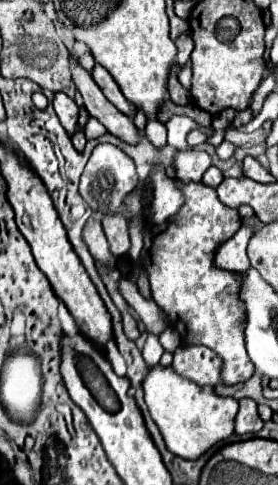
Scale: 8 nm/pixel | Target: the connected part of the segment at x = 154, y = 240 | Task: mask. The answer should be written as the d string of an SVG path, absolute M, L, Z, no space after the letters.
M192 183L192 185L176 185L182 189L186 203L182 209L164 221L162 225L148 223L144 219L144 247L142 247L142 263L148 271L150 281L150 293L154 303L170 317L168 323L182 335L184 343L198 343L204 347L210 347L216 351L222 361L222 381L224 385L244 383L254 375L254 365L248 361L246 345L244 345L244 323L240 323L240 305L236 305L236 279L232 273L216 269L214 267L214 251L222 241L232 237L240 229L240 215L236 209L228 209L224 203L220 203L216 189L204 185L204 183Z

